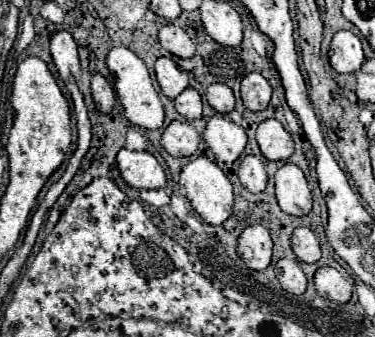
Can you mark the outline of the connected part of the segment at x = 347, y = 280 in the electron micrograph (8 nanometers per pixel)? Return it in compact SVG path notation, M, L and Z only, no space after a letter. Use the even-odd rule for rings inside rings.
M321 266L315 272L315 288L319 296L335 302L335 304L345 304L351 300L355 280L343 272L339 272L333 266Z

